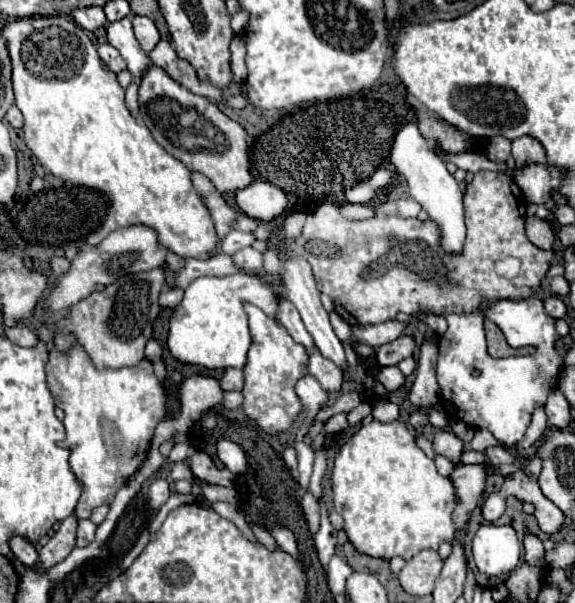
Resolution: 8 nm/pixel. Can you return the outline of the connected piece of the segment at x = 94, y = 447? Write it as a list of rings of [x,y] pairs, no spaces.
[[[42,324],[38,328],[38,338],[50,346],[50,358],[46,364],[48,386],[56,396],[56,404],[66,414],[64,446],[72,450],[70,468],[84,484],[74,514],[78,518],[88,518],[92,508],[102,502],[112,502],[114,494],[144,462],[154,430],[160,418],[164,418],[164,390],[152,372],[152,362],[146,358],[136,366],[100,370],[92,366],[92,360],[78,342],[74,342],[68,352],[58,352],[52,326]]]

